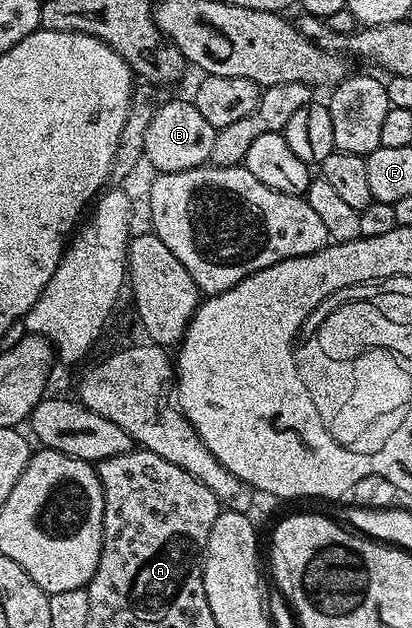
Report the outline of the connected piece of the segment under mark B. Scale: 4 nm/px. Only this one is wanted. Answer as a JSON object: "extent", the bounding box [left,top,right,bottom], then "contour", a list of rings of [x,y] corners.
{"extent":[144,100,218,173],"contour":[[[193,100],[166,101],[158,110],[150,113],[148,131],[144,135],[144,157],[155,165],[158,173],[188,171],[207,164],[212,155],[212,143],[216,143],[218,130],[200,115]]]}

